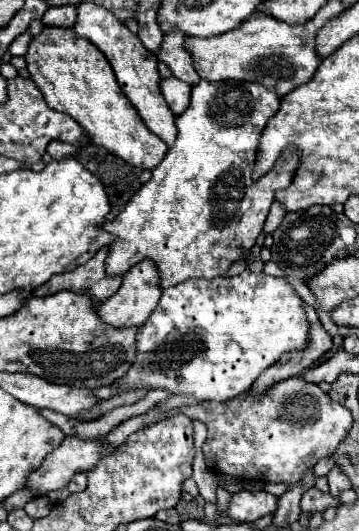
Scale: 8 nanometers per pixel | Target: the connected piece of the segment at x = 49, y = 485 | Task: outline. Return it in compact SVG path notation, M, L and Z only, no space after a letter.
M69 436L53 450L33 474L29 474L27 490L33 496L47 496L51 490L61 490L77 472L89 472L101 458L103 440L81 440Z

